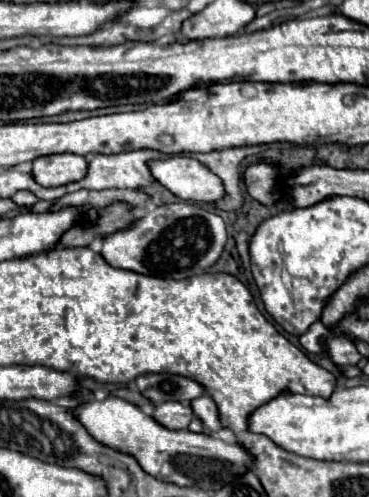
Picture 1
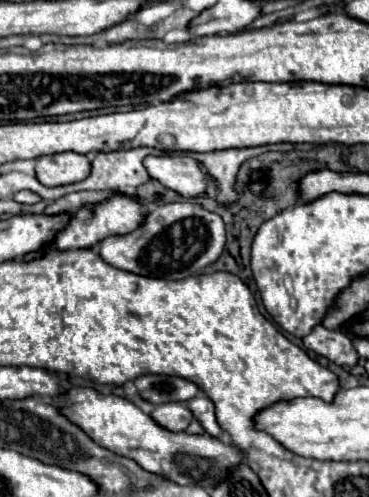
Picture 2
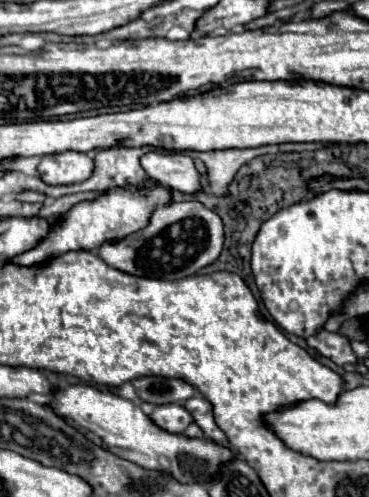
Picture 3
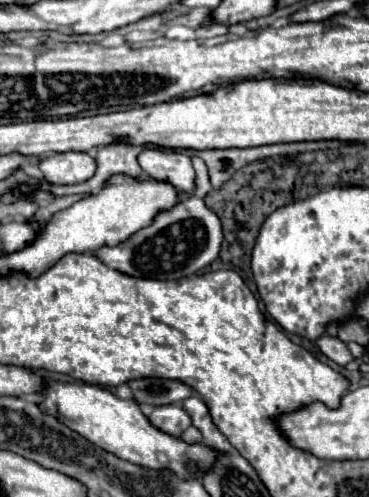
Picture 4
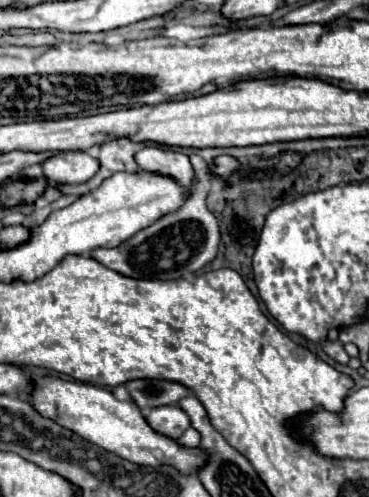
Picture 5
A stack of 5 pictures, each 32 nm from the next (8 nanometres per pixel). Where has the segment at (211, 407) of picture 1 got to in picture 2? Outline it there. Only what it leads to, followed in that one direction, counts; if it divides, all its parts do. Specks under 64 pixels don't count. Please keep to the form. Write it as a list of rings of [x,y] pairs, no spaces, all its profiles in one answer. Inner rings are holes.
[[[200,394],[196,398],[192,398],[188,402],[188,408],[192,410],[194,418],[204,426],[204,430],[210,434],[210,436],[218,436],[222,432],[218,420],[216,420],[216,408],[212,404],[212,400],[208,400],[208,396]]]

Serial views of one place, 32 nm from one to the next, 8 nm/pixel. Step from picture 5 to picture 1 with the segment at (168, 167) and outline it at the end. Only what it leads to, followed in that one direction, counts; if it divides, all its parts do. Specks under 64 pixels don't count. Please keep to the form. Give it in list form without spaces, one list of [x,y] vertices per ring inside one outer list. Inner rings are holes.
[[[172,156],[150,162],[152,176],[184,202],[216,202],[226,196],[222,180],[190,156]]]

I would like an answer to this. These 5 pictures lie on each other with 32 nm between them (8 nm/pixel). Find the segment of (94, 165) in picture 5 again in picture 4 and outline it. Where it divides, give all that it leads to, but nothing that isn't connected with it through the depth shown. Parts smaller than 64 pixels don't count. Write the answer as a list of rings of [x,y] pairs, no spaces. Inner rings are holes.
[[[62,152],[44,156],[38,168],[48,184],[78,184],[94,176],[96,160],[86,152]]]

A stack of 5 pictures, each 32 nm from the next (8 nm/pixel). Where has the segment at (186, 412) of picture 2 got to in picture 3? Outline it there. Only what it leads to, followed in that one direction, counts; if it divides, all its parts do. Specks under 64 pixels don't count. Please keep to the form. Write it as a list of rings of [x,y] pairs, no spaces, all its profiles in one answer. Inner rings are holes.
[[[180,404],[156,406],[154,412],[150,414],[150,418],[156,426],[160,426],[162,430],[172,432],[172,434],[182,434],[188,428],[188,424],[192,422],[192,414]]]

